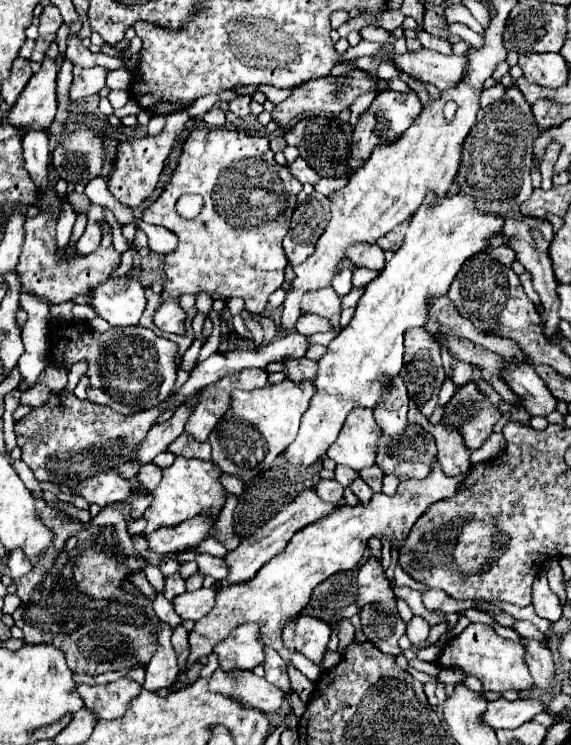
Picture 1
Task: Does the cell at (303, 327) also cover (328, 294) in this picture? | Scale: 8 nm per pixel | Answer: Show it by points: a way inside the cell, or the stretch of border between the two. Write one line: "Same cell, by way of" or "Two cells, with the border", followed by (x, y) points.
Two cells, with the border (302, 314), (315, 314), (321, 316), (322, 318), (327, 318), (332, 325), (332, 330), (330, 330), (329, 332)

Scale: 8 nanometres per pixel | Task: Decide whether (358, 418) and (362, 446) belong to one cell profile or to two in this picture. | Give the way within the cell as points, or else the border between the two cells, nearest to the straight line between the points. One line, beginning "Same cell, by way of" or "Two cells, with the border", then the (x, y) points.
Same cell, by way of (361, 432)

